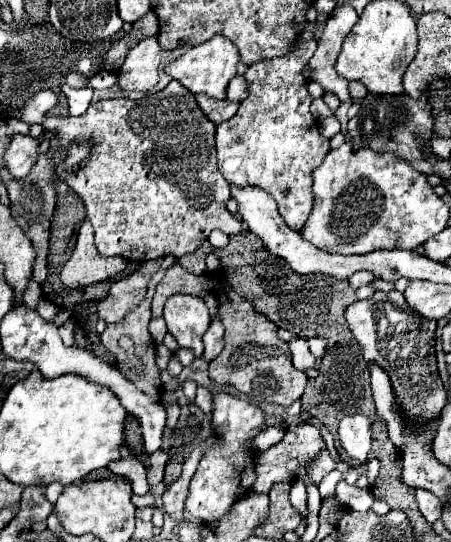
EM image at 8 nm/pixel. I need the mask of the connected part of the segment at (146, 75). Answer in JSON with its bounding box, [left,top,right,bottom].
[117,36,171,90]

